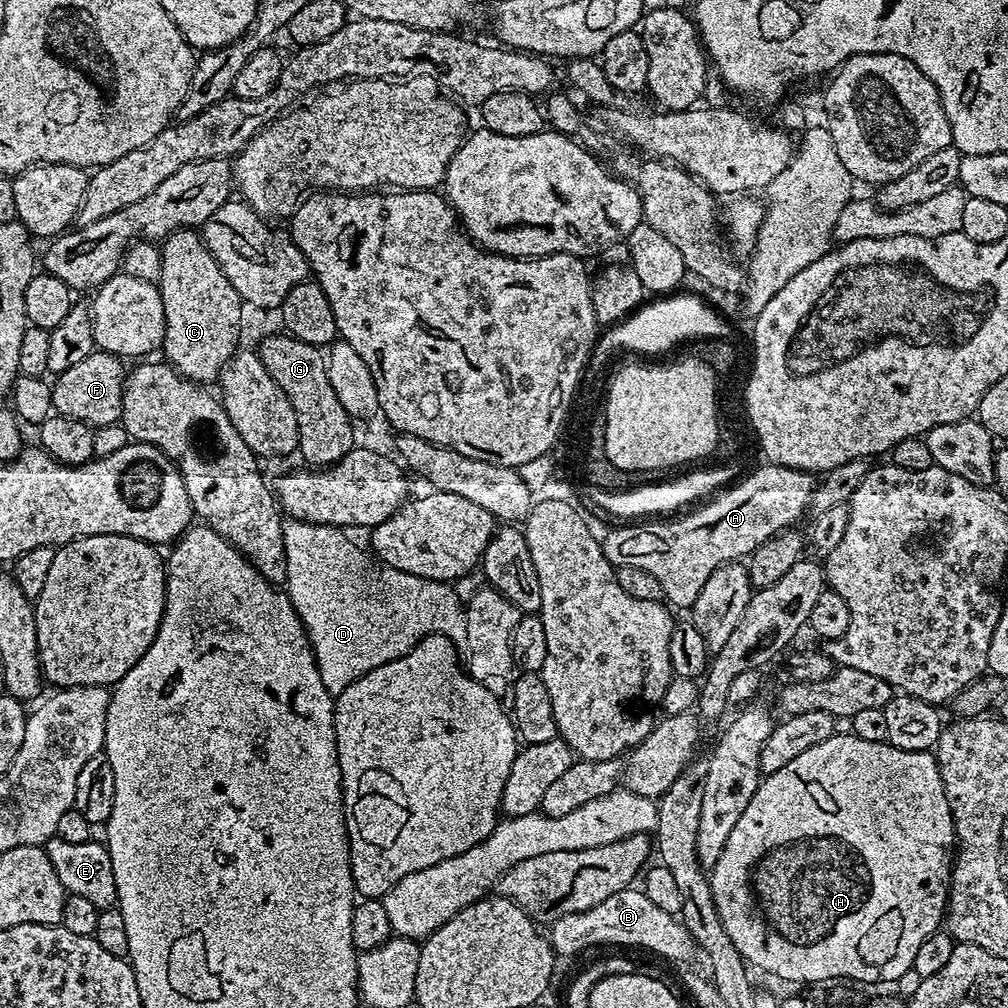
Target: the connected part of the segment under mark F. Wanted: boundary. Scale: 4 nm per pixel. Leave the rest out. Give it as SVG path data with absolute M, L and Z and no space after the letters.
M93 350L82 362L59 373L52 384L52 407L59 415L85 420L93 429L117 423L122 414L122 398L126 379L125 361L108 352Z

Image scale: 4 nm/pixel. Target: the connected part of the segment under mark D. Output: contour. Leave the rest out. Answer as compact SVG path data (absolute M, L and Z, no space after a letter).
M291 518L284 520L286 591L290 602L294 606L294 610L300 616L301 622L304 623L304 629L308 635L308 641L310 642L312 653L318 666L318 674L322 674L322 686L326 686L326 690L334 698L339 696L342 690L346 690L346 686L350 686L350 682L362 678L362 674L366 674L386 662L394 662L394 658L405 656L422 638L426 638L427 636L445 636L446 638L450 638L453 644L457 646L463 645L466 638L466 618L464 617L466 608L462 603L462 596L460 600L459 594L452 589L455 587L451 583L443 580L431 580L430 578L415 576L414 574L406 574L402 570L389 568L373 559L367 551L364 553L348 536L351 535L345 529L336 528L333 524L311 524L305 520L294 520Z

